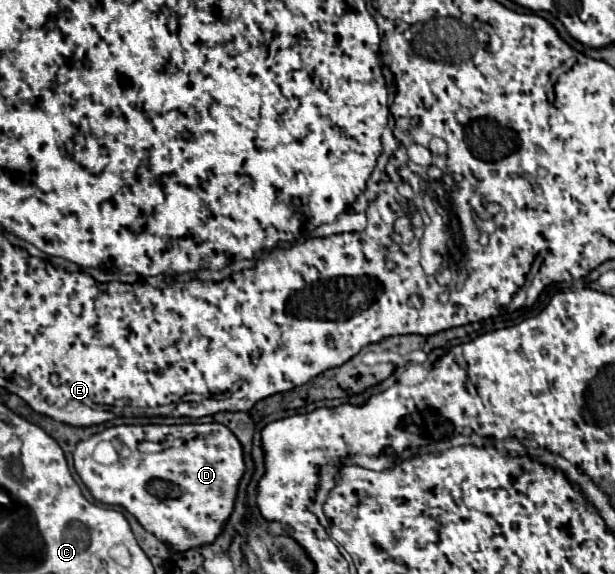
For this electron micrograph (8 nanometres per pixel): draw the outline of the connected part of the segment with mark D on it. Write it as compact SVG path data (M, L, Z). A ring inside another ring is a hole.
M218 422L172 426L122 424L78 442L74 468L96 500L126 508L148 532L180 552L210 544L220 534L234 506L244 460L236 436ZM102 440L130 448L130 456L120 458L112 466L94 462L92 450Z

